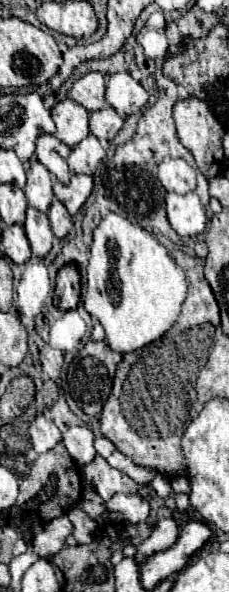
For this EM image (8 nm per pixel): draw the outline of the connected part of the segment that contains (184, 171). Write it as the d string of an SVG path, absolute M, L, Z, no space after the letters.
M166 157L158 165L158 179L166 191L174 191L180 195L196 189L196 171L184 159Z

